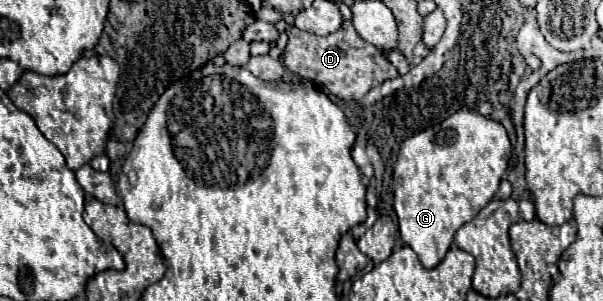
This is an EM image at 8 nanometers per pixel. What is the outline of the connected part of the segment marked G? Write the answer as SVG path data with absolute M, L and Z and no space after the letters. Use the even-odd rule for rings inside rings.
M464 109L444 119L440 125L436 125L436 129L430 127L422 133L416 133L400 145L398 161L394 165L394 175L392 175L394 211L398 215L402 241L414 249L414 253L418 255L420 263L426 269L436 267L444 259L456 231L464 223L474 219L478 211L492 201L494 193L498 191L500 179L508 169L510 155L512 155L512 145L504 125L480 115L478 111L464 111Z

